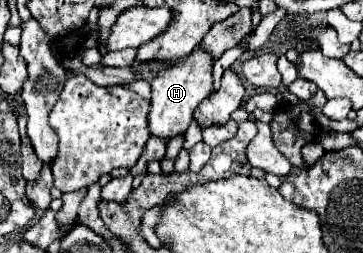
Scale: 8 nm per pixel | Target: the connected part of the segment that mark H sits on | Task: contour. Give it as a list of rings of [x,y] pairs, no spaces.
[[[194,49],[188,57],[174,61],[170,69],[160,71],[158,77],[152,81],[152,101],[148,115],[150,135],[166,141],[184,135],[188,125],[192,123],[194,109],[210,95],[212,95],[212,57],[204,51]]]

